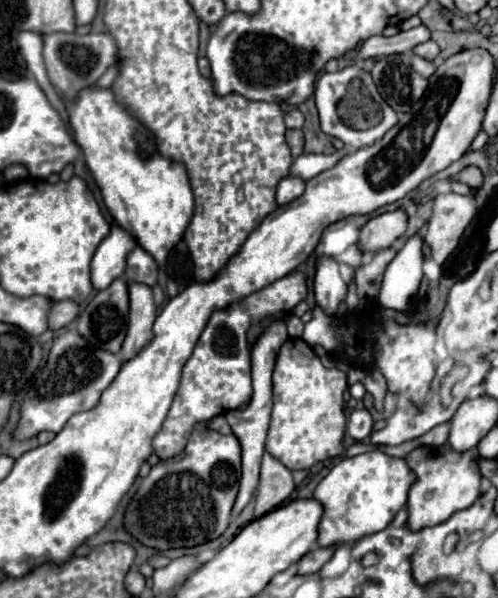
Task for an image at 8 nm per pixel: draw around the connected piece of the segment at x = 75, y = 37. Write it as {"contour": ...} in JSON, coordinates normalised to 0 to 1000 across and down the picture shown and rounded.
{"contour":[[[96,55],[88,65],[88,105],[104,142],[133,162],[153,159],[165,145],[189,142],[201,125],[237,102],[237,79],[221,55]]]}

